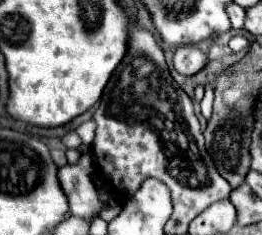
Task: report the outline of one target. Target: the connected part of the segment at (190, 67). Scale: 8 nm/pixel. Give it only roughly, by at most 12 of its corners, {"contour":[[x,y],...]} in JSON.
{"contour":[[179,47],[173,65],[193,75],[207,63],[199,47]]}

